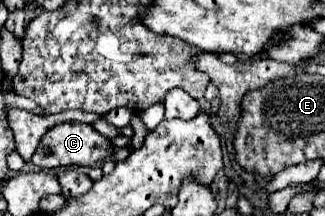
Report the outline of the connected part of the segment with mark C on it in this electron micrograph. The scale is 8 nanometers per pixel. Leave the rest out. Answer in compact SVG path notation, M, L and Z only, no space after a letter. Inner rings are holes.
M67 121L51 127L45 137L41 137L41 143L37 151L33 153L33 163L41 169L53 169L61 165L81 165L81 167L93 167L99 161L105 161L113 155L113 145L107 137L103 137L93 125Z

